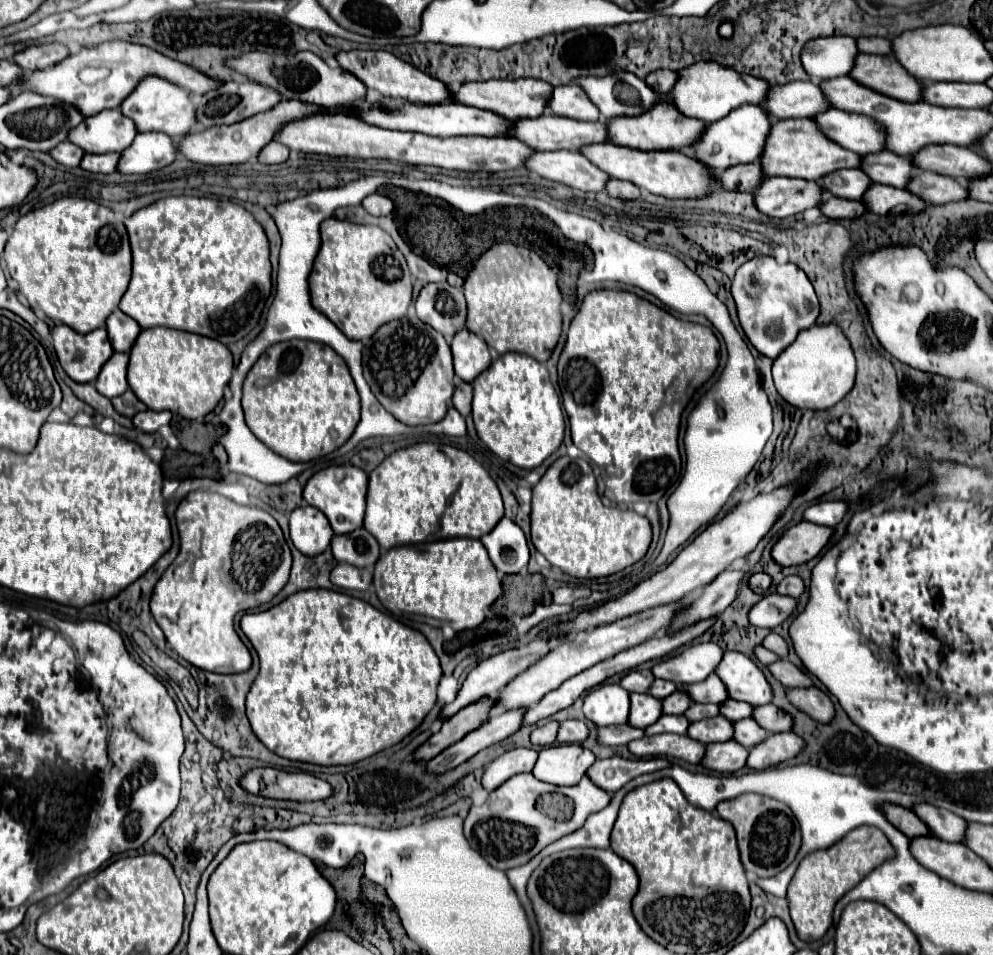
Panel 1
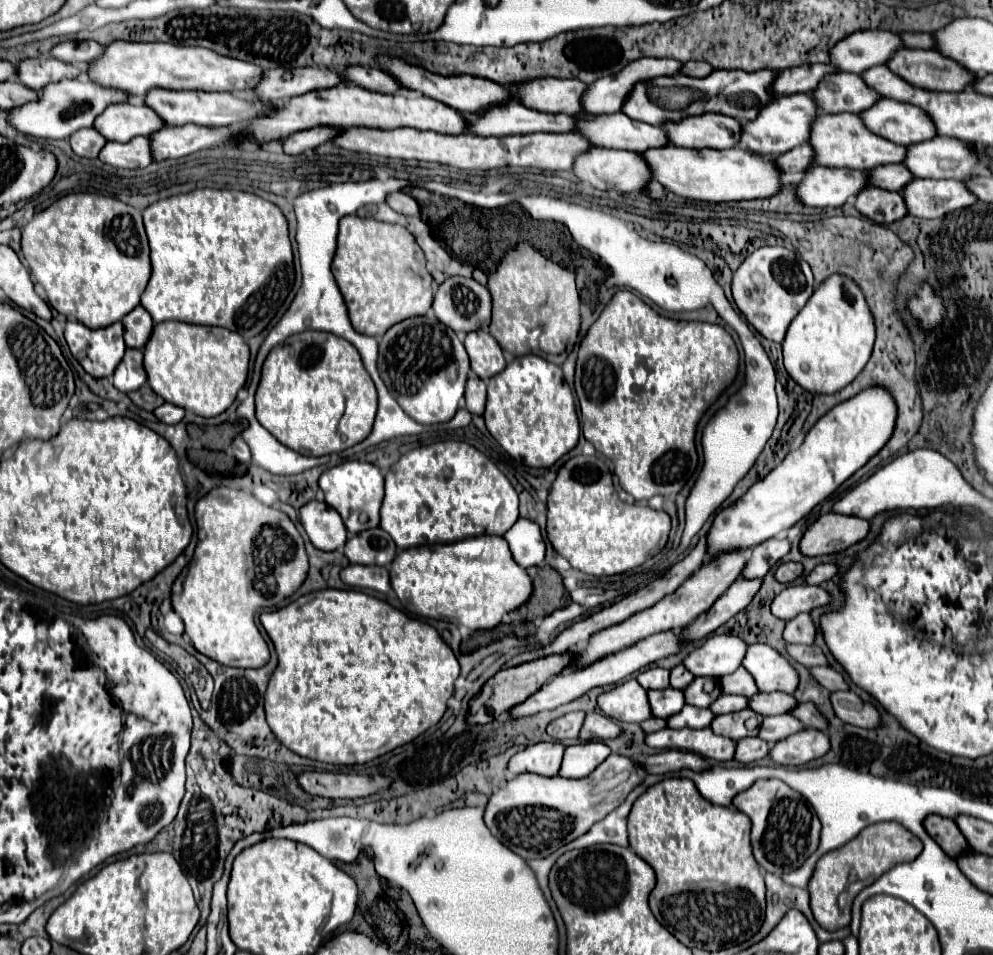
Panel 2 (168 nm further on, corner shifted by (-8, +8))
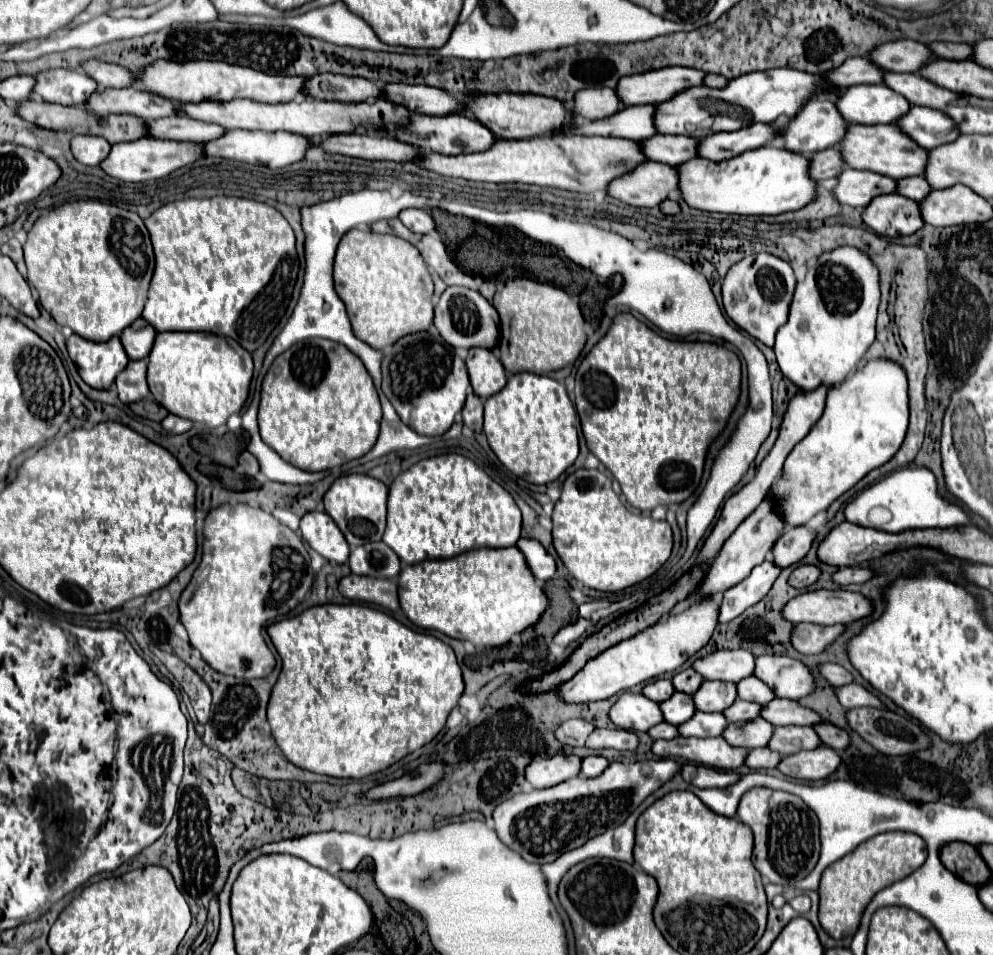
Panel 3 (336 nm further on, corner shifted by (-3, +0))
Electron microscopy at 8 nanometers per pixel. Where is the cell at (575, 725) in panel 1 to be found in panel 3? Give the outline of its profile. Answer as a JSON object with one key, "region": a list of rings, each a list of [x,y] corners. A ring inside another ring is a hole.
{"region":[[[596,728],[588,740],[588,748],[614,748],[614,750],[636,750],[638,748],[638,736],[628,730],[604,730]]]}

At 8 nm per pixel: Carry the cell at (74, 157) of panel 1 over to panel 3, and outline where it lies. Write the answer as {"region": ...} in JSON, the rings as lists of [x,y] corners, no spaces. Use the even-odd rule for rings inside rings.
{"region":[[[74,136],[72,154],[80,164],[98,166],[110,152],[110,144],[100,136]]]}

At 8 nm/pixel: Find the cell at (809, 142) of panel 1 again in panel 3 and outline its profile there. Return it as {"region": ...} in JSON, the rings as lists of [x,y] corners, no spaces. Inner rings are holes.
{"region":[[[850,124],[846,138],[840,142],[840,152],[844,156],[846,166],[856,168],[856,170],[878,172],[878,174],[890,176],[894,180],[902,180],[908,176],[922,176],[926,162],[928,162],[928,150],[920,148],[896,124],[886,124],[886,126],[882,126],[882,124],[876,124],[876,126]]]}

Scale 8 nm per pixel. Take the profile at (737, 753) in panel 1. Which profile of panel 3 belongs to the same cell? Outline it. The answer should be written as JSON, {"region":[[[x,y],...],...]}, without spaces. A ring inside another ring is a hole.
{"region":[[[754,748],[748,758],[746,758],[746,766],[748,768],[776,768],[782,760],[782,754],[780,752],[774,752],[770,748]]]}

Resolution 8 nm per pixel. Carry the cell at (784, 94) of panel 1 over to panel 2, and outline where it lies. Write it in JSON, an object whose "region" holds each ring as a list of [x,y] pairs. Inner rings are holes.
{"region":[[[837,72],[837,76],[825,76],[817,86],[817,92],[811,92],[817,100],[821,112],[861,112],[873,106],[879,100],[879,94],[873,92],[859,74]]]}

